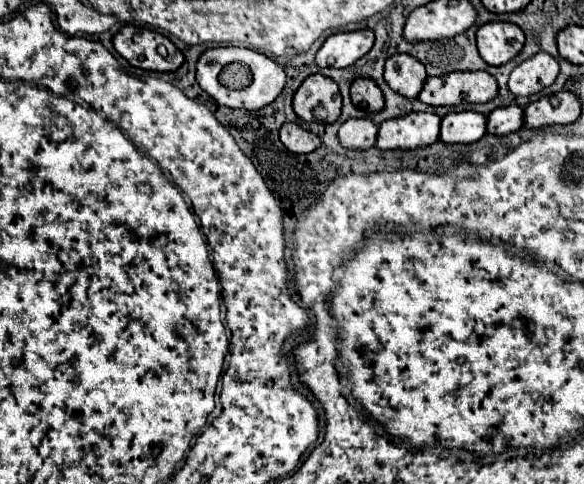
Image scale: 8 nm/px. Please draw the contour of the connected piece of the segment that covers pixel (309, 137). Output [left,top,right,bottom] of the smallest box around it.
[280,123,320,155]

